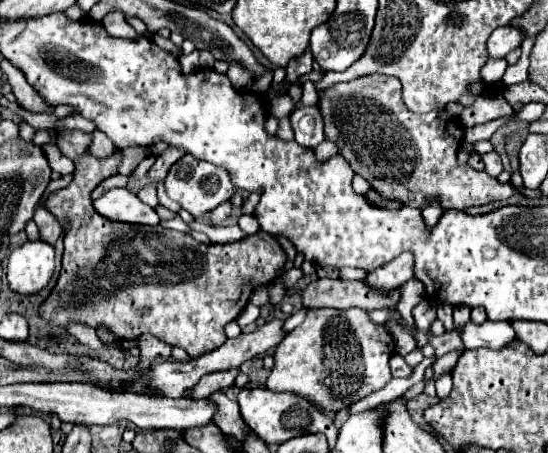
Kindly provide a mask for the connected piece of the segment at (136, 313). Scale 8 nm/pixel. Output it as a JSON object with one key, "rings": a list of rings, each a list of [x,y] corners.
{"rings":[[[61,131],[57,135],[57,147],[61,153],[73,161],[77,161],[77,173],[69,187],[55,191],[45,207],[61,221],[65,231],[65,253],[63,253],[63,269],[61,275],[51,289],[49,297],[39,305],[39,315],[47,321],[67,327],[69,323],[83,323],[93,329],[107,329],[119,341],[135,341],[143,333],[151,333],[153,337],[187,351],[189,357],[205,355],[215,351],[223,341],[227,341],[223,327],[237,319],[239,313],[249,303],[249,297],[255,287],[269,285],[279,277],[279,269],[287,261],[283,247],[279,245],[275,235],[267,235],[257,231],[255,235],[247,235],[229,245],[215,243],[199,243],[191,235],[167,229],[167,227],[147,227],[147,225],[131,225],[131,223],[115,223],[103,219],[93,207],[91,193],[93,189],[107,177],[115,175],[121,163],[121,151],[97,159],[85,155],[87,145],[91,143],[91,135],[83,131]]]}

